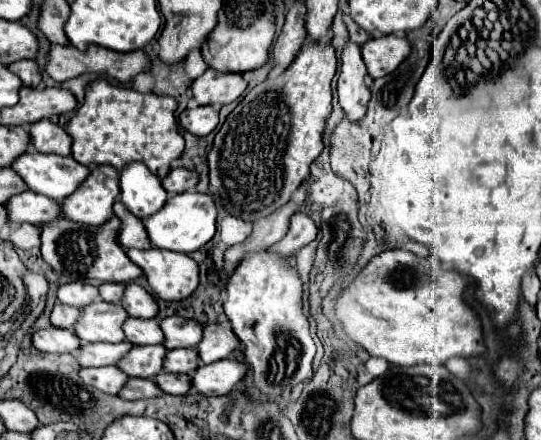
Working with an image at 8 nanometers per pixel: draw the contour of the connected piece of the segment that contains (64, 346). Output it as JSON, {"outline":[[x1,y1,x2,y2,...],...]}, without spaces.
{"outline":[[47,327,33,333,33,345,45,353,75,353,81,347,81,339,71,329]]}

